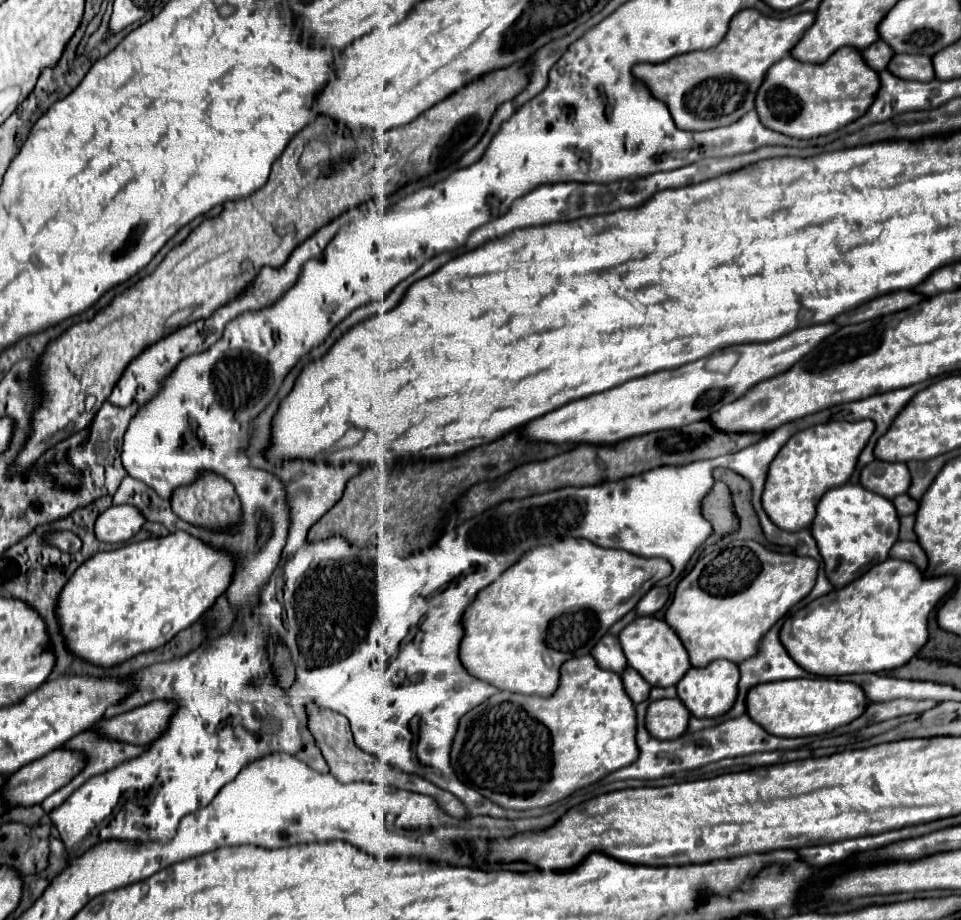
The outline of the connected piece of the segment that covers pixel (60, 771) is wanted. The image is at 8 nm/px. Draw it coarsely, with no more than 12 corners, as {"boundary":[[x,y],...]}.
{"boundary":[[65,748],[13,772],[11,806],[35,806],[71,782],[83,752]]}

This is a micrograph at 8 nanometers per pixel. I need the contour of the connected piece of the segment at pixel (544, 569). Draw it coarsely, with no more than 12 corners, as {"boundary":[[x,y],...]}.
{"boundary":[[585,538],[537,546],[465,610],[459,658],[551,696],[669,574]]}

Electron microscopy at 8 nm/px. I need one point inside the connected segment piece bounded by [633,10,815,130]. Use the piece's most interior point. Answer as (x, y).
(703, 90)

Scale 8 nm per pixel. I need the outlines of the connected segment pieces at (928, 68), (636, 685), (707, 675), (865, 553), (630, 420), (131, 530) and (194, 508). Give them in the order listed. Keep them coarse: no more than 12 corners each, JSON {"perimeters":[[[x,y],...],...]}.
{"perimeters":[[[895,54],[889,70],[903,80],[935,80],[929,56]],[[633,668],[621,674],[635,704],[649,700],[649,686]],[[729,660],[691,668],[677,684],[697,718],[731,710],[739,668]],[[861,484],[823,494],[811,532],[843,588],[889,558],[899,516]],[[835,322],[573,400],[533,442],[615,444],[699,422],[787,372]],[[129,504],[99,514],[95,534],[119,544],[133,538],[143,516]],[[201,472],[171,494],[185,522],[225,528],[241,502],[221,474]]]}

